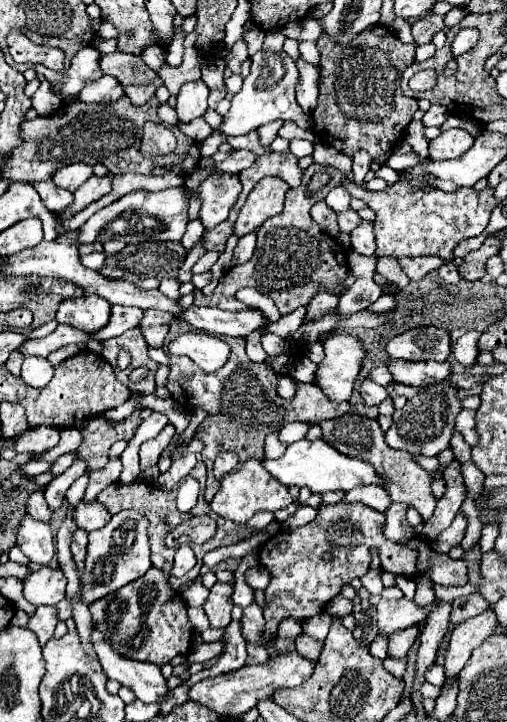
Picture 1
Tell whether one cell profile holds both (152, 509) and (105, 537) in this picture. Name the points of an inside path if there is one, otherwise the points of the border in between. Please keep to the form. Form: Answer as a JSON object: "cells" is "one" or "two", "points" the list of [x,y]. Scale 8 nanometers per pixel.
{"cells":"two","points":[[111,515],[122,512],[122,510],[132,509],[141,512],[148,518],[148,536],[153,565]]}

